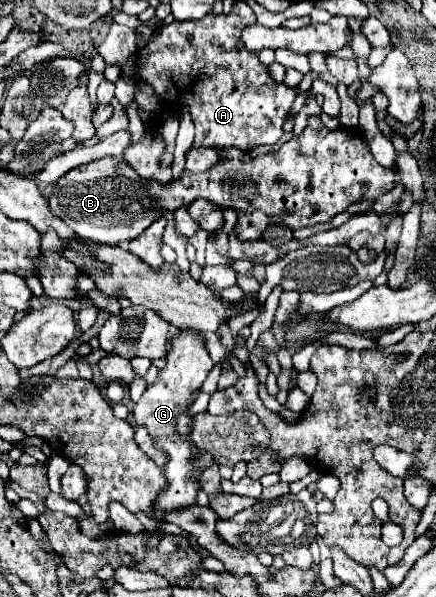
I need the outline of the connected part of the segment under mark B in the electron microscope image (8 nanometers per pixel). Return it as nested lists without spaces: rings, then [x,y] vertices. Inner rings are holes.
[[[311,115],[307,121],[305,131],[299,137],[289,139],[279,151],[259,155],[255,159],[227,159],[223,155],[223,161],[207,171],[207,173],[197,173],[197,175],[183,175],[179,181],[171,181],[169,185],[161,185],[157,181],[145,181],[141,179],[125,161],[117,157],[103,157],[97,161],[91,161],[87,165],[79,165],[71,171],[67,171],[55,185],[55,189],[49,195],[49,209],[53,215],[57,215],[61,221],[65,221],[81,239],[93,241],[93,243],[107,243],[107,245],[119,245],[119,243],[129,243],[147,225],[157,221],[165,211],[175,211],[181,205],[189,205],[191,201],[199,197],[211,199],[219,207],[235,207],[237,211],[237,233],[241,241],[251,241],[251,239],[261,239],[261,233],[273,225],[275,221],[285,221],[287,227],[291,229],[301,229],[307,225],[315,225],[321,221],[333,219],[337,213],[347,211],[351,203],[361,201],[363,197],[379,197],[381,193],[389,193],[395,187],[395,175],[391,169],[381,167],[367,143],[361,139],[359,131],[349,131],[349,129],[337,129],[329,131],[323,121],[317,115]]]

